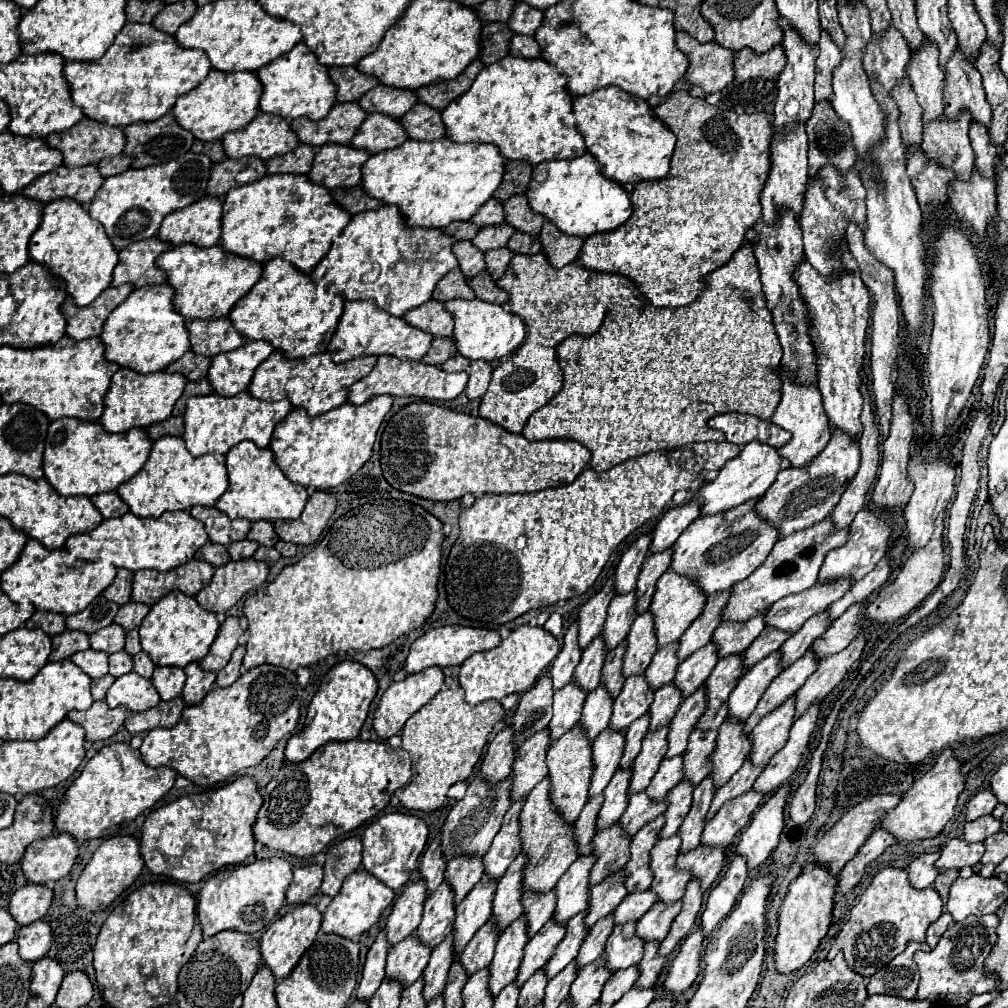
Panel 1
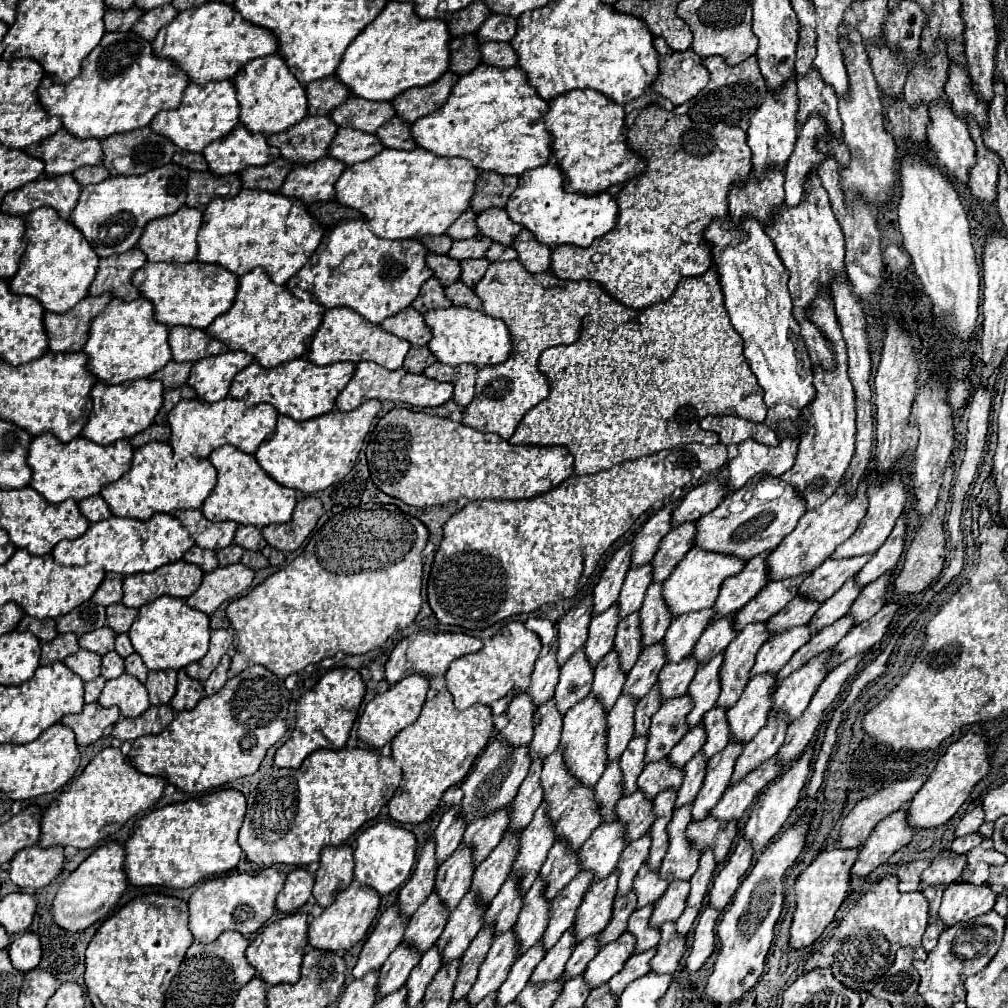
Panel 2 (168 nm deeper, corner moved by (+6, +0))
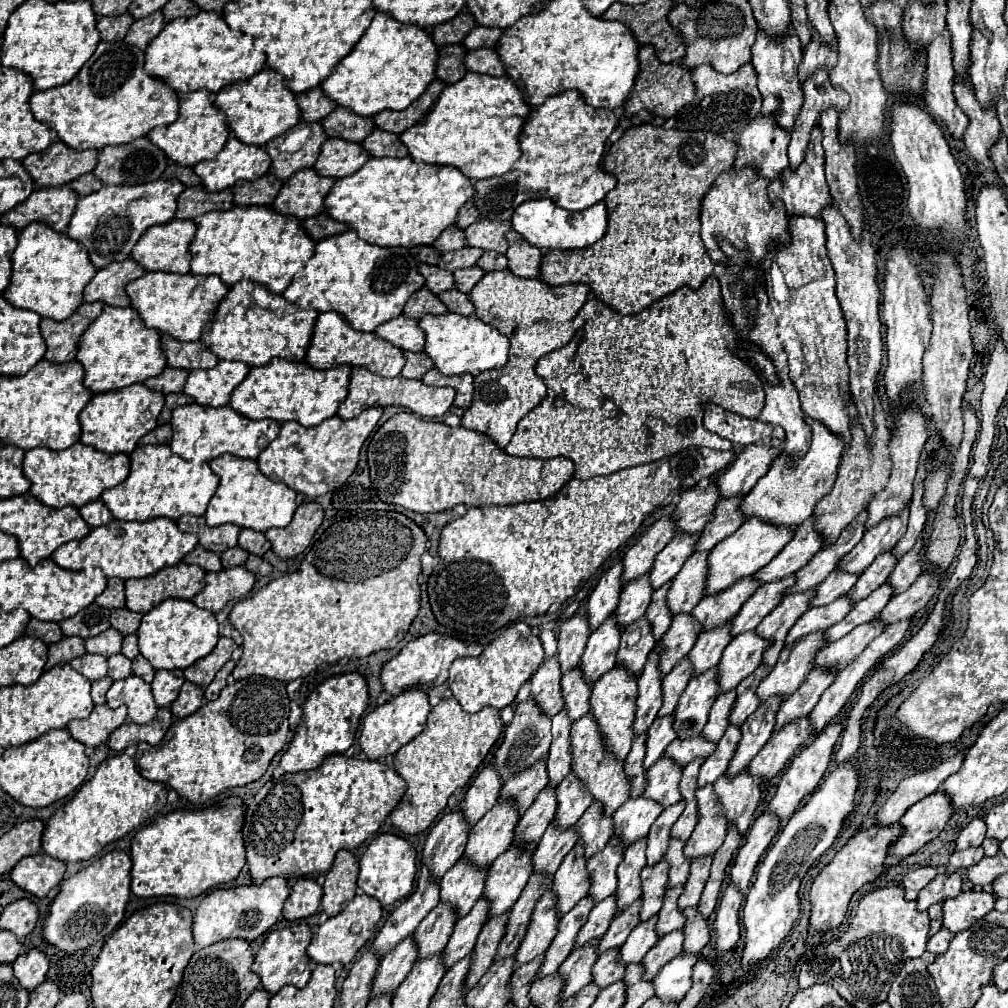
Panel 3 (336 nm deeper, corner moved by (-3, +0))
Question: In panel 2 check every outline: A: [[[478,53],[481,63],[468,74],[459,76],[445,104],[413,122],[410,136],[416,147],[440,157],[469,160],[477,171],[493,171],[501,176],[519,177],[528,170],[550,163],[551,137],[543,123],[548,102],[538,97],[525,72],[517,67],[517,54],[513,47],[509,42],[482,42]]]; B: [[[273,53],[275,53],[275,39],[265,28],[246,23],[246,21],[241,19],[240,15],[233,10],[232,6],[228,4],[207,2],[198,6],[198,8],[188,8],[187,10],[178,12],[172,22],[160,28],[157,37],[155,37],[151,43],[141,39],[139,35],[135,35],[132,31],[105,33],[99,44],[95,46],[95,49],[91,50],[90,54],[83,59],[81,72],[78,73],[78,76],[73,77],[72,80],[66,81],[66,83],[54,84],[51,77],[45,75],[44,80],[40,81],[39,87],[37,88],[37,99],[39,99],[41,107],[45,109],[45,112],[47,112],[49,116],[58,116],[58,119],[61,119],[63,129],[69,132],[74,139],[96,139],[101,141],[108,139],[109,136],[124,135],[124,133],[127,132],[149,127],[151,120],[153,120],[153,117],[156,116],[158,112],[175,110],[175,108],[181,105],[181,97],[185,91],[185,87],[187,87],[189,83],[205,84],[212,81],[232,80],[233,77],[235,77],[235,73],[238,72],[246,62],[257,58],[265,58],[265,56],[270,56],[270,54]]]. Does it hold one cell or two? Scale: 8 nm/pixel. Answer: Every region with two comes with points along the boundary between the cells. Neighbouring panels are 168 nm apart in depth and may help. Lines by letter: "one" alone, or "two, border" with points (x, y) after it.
A: two, border (481, 63), (487, 63), (490, 66), (500, 68), (515, 65)
B: two, border (150, 43), (152, 53), (155, 56), (168, 59), (185, 74), (190, 82)

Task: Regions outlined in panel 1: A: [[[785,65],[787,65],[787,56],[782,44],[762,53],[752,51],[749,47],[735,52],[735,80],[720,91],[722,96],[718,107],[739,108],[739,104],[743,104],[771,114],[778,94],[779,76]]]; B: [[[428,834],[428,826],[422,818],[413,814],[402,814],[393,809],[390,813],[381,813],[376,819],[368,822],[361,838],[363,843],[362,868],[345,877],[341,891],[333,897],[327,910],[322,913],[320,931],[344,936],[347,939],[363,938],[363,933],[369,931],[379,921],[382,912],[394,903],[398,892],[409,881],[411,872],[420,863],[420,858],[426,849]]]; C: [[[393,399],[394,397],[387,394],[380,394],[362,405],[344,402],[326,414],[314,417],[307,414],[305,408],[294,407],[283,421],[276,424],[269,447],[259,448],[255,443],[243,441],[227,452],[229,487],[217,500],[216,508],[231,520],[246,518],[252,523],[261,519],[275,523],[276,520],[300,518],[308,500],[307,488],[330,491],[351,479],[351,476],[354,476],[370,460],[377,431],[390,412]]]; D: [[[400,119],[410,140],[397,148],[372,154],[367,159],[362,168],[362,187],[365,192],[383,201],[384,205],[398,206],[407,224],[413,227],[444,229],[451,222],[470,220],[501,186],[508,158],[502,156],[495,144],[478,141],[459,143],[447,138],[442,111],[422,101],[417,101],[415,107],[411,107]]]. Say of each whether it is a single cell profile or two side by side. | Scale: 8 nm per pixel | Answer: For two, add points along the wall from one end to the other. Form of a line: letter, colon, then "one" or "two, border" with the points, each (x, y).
A: one
B: two, border (362, 867), (380, 881), (397, 892)
C: two, border (267, 447), (273, 452), (278, 467), (292, 481), (300, 483), (306, 489)
D: two, border (446, 135), (430, 140), (410, 139)

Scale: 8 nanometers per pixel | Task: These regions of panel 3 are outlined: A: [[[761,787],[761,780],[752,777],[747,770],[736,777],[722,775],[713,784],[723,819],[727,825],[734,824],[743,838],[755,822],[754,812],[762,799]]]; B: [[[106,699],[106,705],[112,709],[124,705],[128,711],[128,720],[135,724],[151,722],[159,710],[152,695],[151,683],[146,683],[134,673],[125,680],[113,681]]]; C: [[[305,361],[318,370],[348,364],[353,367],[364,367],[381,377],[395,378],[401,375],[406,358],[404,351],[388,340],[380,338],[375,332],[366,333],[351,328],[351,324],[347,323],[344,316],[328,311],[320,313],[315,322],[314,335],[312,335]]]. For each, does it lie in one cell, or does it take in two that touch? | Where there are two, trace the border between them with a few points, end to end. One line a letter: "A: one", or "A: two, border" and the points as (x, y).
A: one
B: one
C: one

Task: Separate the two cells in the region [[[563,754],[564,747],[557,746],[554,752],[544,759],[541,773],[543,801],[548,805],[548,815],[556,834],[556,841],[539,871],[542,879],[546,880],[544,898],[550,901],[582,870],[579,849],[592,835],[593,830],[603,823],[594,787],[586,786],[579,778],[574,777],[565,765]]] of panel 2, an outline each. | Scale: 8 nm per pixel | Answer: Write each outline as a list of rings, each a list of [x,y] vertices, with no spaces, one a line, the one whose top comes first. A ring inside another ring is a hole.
[[[557,746],[543,761],[541,786],[544,790],[544,803],[548,805],[550,822],[554,824],[556,839],[566,839],[573,849],[580,849],[593,830],[603,823],[594,787],[586,786],[569,771],[565,765],[564,747]]]
[[[556,839],[550,848],[539,875],[546,880],[544,898],[553,900],[558,892],[582,870],[579,849],[575,850],[566,839]]]

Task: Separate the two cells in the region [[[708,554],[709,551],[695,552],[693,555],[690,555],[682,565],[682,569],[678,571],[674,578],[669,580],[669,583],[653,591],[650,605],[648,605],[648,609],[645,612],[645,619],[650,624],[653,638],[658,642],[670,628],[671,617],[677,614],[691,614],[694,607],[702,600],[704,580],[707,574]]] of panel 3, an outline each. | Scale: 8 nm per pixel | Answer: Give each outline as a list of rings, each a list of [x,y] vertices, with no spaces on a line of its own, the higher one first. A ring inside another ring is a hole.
[[[709,551],[695,552],[682,565],[678,574],[669,580],[666,604],[671,617],[691,614],[703,597]]]
[[[669,583],[664,584],[658,590],[653,591],[650,605],[645,612],[645,619],[650,624],[653,638],[658,642],[662,635],[668,631],[671,624],[671,615],[666,604],[666,595],[670,587]]]

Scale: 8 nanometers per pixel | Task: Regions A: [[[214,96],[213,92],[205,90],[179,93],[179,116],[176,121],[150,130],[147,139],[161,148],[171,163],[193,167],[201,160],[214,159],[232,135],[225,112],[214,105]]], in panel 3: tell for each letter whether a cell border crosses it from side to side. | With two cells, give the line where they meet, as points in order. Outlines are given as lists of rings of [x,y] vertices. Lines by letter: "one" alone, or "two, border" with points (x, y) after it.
A: one

